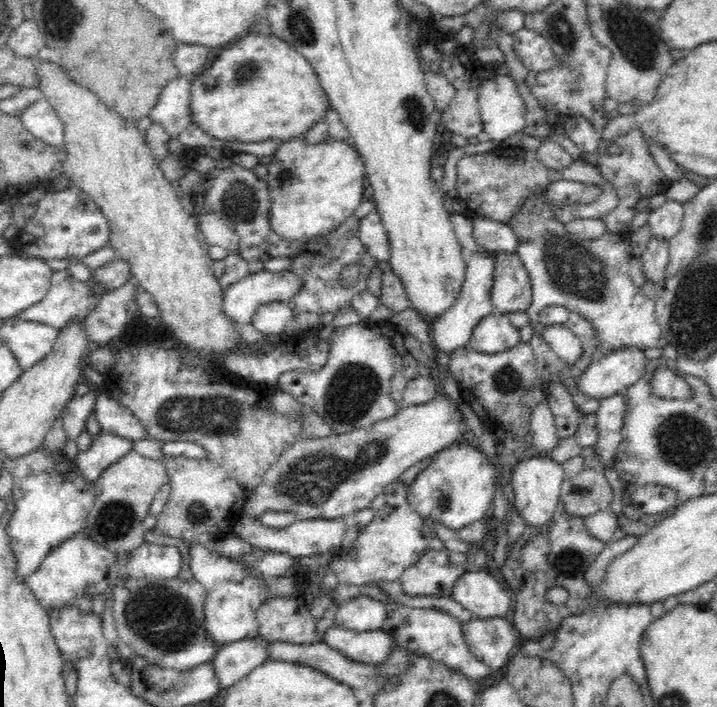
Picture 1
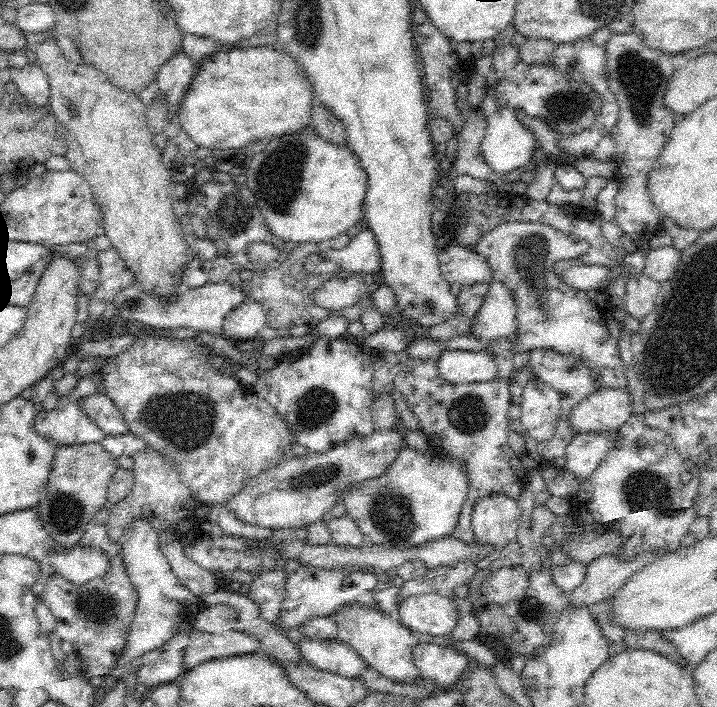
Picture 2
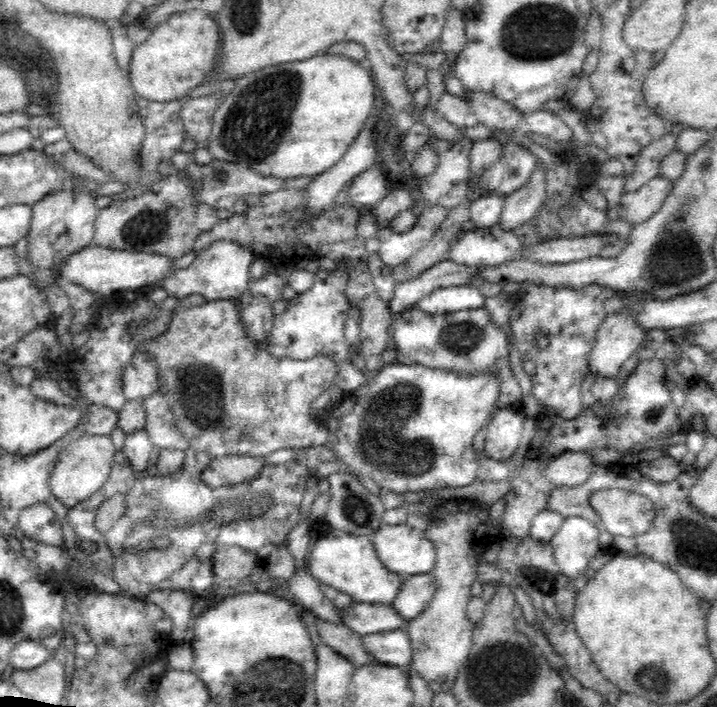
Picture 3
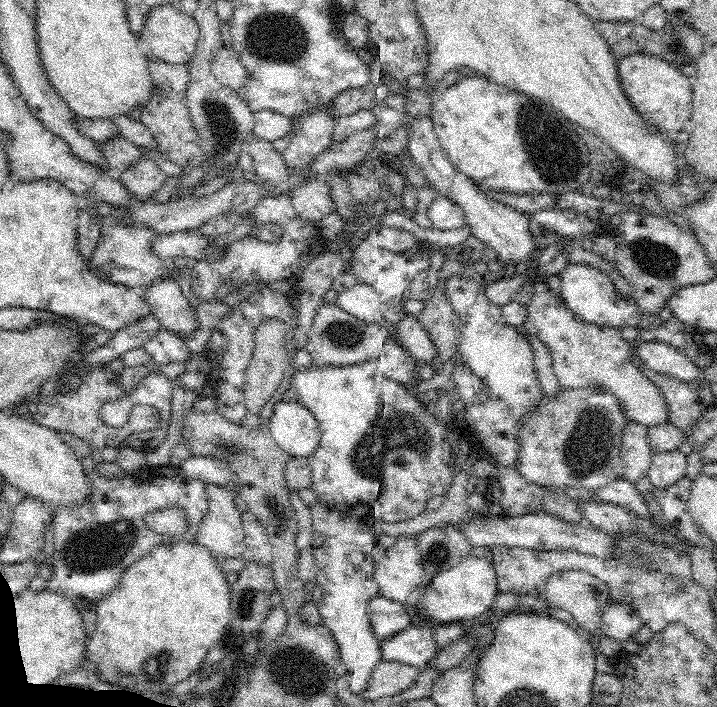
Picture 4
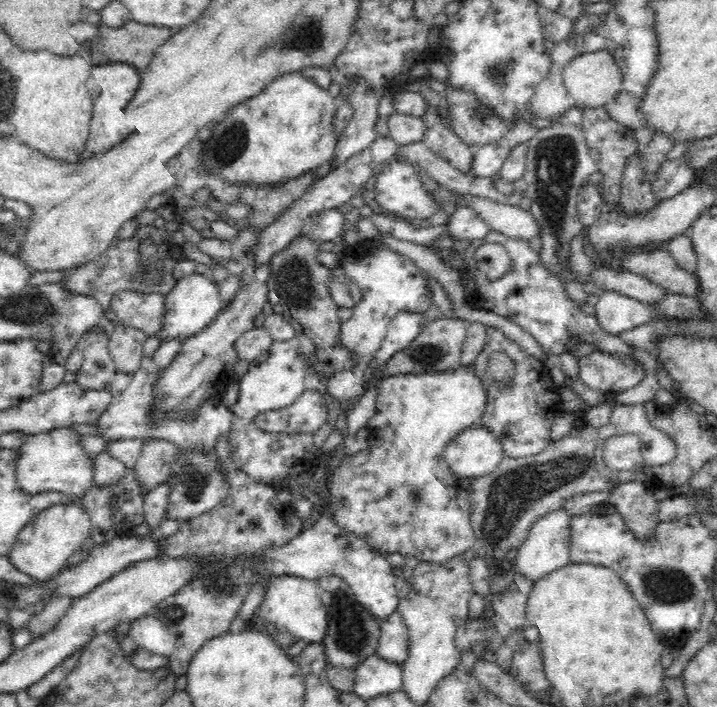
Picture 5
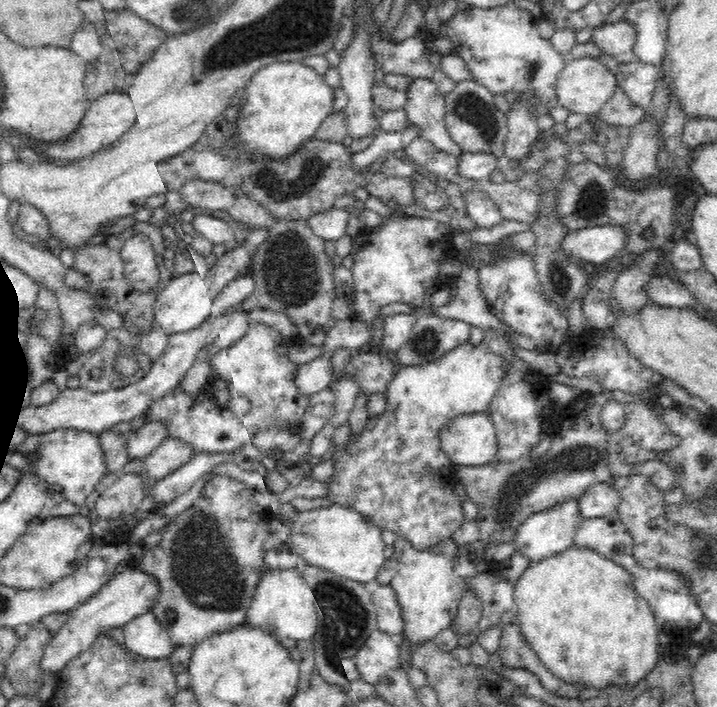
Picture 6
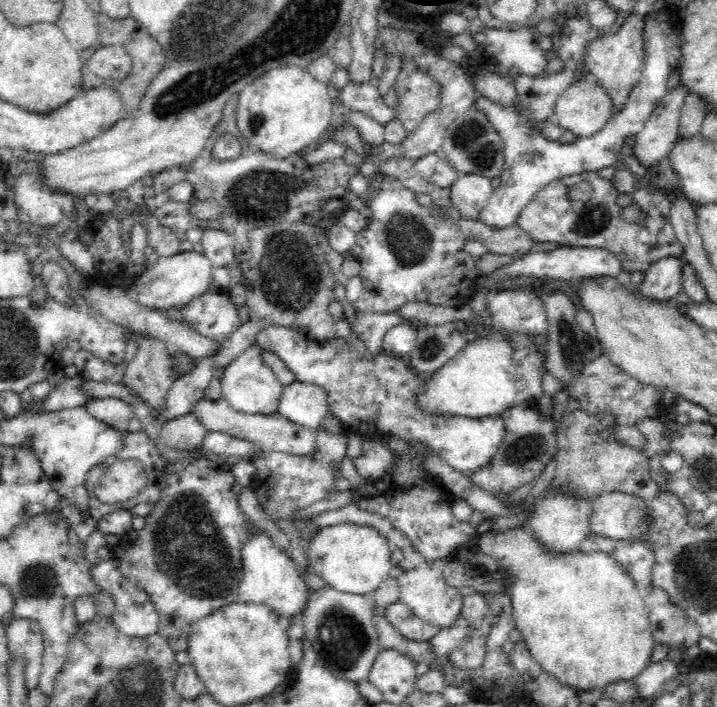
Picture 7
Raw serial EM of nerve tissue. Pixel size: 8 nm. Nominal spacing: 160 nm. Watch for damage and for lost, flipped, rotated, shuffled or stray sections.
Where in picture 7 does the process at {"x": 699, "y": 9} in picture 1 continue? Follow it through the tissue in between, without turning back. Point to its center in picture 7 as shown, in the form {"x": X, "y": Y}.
{"x": 584, "y": 108}

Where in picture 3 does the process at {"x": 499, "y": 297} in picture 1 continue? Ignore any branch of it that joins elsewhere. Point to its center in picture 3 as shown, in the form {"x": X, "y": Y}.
{"x": 521, "y": 205}

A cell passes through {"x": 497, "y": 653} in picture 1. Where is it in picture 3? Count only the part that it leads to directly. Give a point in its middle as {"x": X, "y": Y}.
{"x": 416, "y": 592}

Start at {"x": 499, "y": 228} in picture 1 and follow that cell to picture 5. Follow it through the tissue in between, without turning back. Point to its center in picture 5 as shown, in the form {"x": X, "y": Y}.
{"x": 390, "y": 283}

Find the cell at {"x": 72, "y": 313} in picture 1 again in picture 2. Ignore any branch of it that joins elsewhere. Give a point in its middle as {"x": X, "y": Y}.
{"x": 20, "y": 293}

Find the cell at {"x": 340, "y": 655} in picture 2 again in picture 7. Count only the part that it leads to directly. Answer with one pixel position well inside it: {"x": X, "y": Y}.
{"x": 395, "y": 675}

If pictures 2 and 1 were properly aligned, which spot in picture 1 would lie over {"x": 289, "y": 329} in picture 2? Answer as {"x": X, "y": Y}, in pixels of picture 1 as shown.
{"x": 311, "y": 318}

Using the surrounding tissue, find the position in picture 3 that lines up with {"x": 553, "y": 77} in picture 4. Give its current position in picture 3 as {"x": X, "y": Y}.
{"x": 259, "y": 47}

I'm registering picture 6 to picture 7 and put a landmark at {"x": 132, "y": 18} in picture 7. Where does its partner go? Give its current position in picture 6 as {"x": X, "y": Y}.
{"x": 126, "y": 4}

